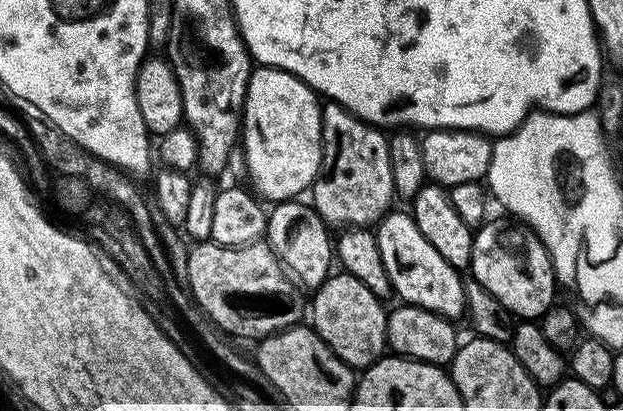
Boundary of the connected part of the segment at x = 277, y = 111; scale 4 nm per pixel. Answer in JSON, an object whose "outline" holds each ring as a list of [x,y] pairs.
{"outline":[[[269,67],[255,68],[246,88],[246,102],[242,104],[240,141],[249,184],[259,198],[270,203],[301,198],[302,192],[313,186],[322,162],[319,94],[294,73]]]}

